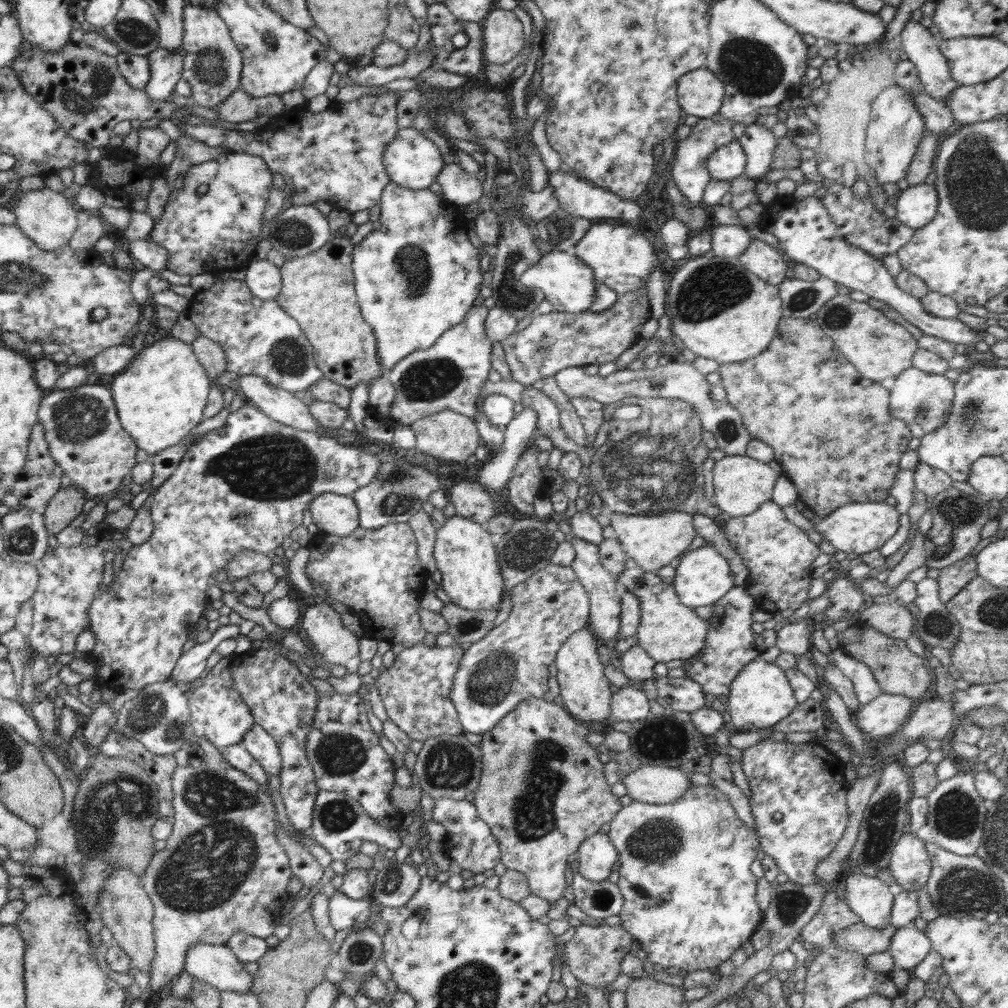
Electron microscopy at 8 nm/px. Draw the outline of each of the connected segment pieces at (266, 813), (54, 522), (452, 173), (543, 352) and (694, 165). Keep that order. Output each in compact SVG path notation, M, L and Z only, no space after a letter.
M194 736L188 739L182 745L182 748L179 748L173 755L176 759L175 771L173 772L171 780L174 811L173 829L170 836L166 839L166 847L158 852L154 852L151 856L151 861L148 863L146 870L141 876L141 884L148 893L154 907L152 924L154 925L155 957L151 962L149 987L145 995L149 1004L156 1002L164 986L166 986L173 977L178 976L183 970L186 951L191 944L204 943L224 945L230 940L230 936L234 936L234 934L238 934L238 932L244 932L244 934L266 939L274 935L276 925L280 923L282 917L281 912L284 904L293 898L292 895L286 891L286 886L288 886L290 877L293 874L289 865L289 858L283 846L277 841L277 836L275 835L278 829L288 830L288 828L284 827L282 822L277 818L276 807L274 807L274 801L272 801L272 797L268 795L268 791L262 789L262 787L258 785L258 782L252 780L245 772L237 768L232 768L230 763L224 760L219 749L206 738Z
M71 484L60 489L47 504L43 513L44 526L49 534L57 535L82 512L82 506L88 500L85 492L78 490Z
M445 164L436 176L435 182L440 185L442 195L448 203L465 208L483 196L482 183L475 174L466 173L459 164Z
M647 287L637 288L630 292L617 295L616 304L606 312L584 312L584 314L570 314L570 312L556 312L537 314L531 319L529 326L513 332L501 341L511 378L524 386L533 385L536 380L555 376L562 369L574 366L602 366L606 362L615 362L620 354L628 350L640 339L641 328L651 318Z
M718 113L710 118L699 119L694 126L691 126L691 133L686 139L677 140L677 150L674 154L671 170L672 181L691 203L698 204L703 201L704 190L712 180L705 165L710 153L718 147L736 140L734 133L732 133L732 126L732 122Z

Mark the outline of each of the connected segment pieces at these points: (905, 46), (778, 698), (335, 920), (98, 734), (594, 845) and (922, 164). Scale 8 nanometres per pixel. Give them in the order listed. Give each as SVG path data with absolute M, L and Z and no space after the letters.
M912 18L906 21L905 27L901 32L901 48L902 52L906 52L908 60L914 63L917 68L919 79L921 82L920 90L928 93L937 101L945 102L949 94L956 88L958 84L950 76L950 67L947 58L940 52L938 47L939 37L932 35L928 28L924 27L919 21L914 21Z
M761 657L752 660L738 672L727 697L726 709L732 717L730 724L744 732L766 729L778 724L789 716L798 704L782 668L766 662Z
M335 891L329 899L330 924L336 931L352 926L362 927L362 922L370 916L370 905L369 898L356 900L346 896L342 891Z
M104 702L97 703L91 718L83 722L83 727L79 731L85 746L96 751L98 746L104 742L105 737L111 731L112 726L118 722L118 714L114 714L112 704Z
M600 832L586 837L577 853L578 873L592 882L608 880L612 866L618 860L618 851L609 836Z
M926 129L917 146L917 151L914 153L914 158L909 164L910 168L906 180L908 180L910 187L924 184L930 172L934 172L933 162L937 148L938 138Z

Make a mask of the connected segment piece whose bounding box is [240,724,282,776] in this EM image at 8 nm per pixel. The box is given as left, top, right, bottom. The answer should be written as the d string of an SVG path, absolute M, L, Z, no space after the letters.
M254 724L252 729L243 736L240 744L268 775L279 776L282 761L278 745L260 725Z

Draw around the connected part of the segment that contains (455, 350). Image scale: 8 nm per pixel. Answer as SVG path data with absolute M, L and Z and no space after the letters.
M484 305L472 306L462 323L443 332L430 348L421 348L406 355L388 370L387 377L395 386L394 400L389 408L389 415L396 420L394 426L408 427L419 417L444 409L473 418L477 413L478 394L492 368L490 357L493 341L485 333L484 327L488 314L489 310Z

